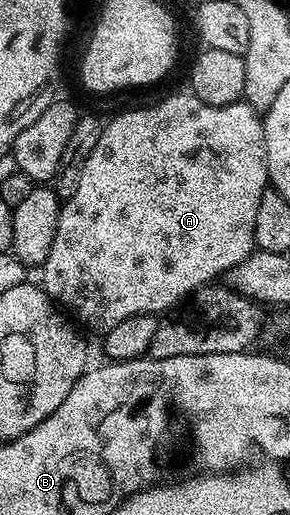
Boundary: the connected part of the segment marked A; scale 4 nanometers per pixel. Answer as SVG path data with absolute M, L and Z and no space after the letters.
M192 94L185 95L166 96L151 108L134 108L131 112L120 113L115 120L107 119L100 134L100 142L96 142L92 154L88 154L80 170L80 182L76 182L72 198L65 200L59 207L56 238L52 238L52 250L48 250L48 258L42 263L40 284L50 299L61 305L79 325L87 324L88 327L95 328L98 334L105 334L112 326L124 322L124 318L132 318L136 314L152 316L169 313L197 288L217 281L228 269L244 262L250 257L250 253L255 251L256 210L260 207L260 194L264 194L270 178L266 165L263 117L251 104L245 102L228 106L208 106Z

